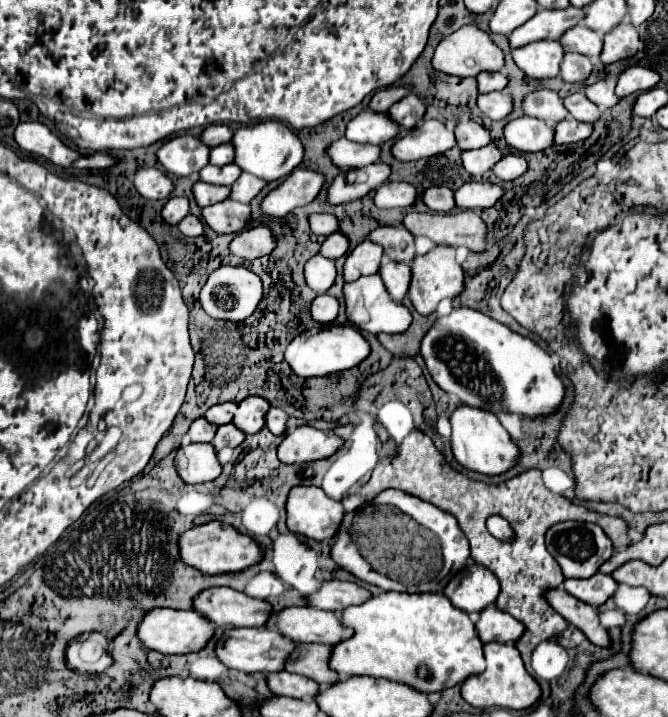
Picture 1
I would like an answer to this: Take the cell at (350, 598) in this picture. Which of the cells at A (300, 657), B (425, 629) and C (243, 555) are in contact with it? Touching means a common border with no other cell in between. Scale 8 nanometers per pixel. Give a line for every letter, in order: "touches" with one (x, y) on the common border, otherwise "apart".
A: apart
B: touches (356, 604)
C: apart

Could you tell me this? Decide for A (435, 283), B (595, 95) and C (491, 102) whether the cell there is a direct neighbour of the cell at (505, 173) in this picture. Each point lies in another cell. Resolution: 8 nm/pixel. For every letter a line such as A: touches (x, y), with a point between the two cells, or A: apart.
A: apart
B: apart
C: apart

